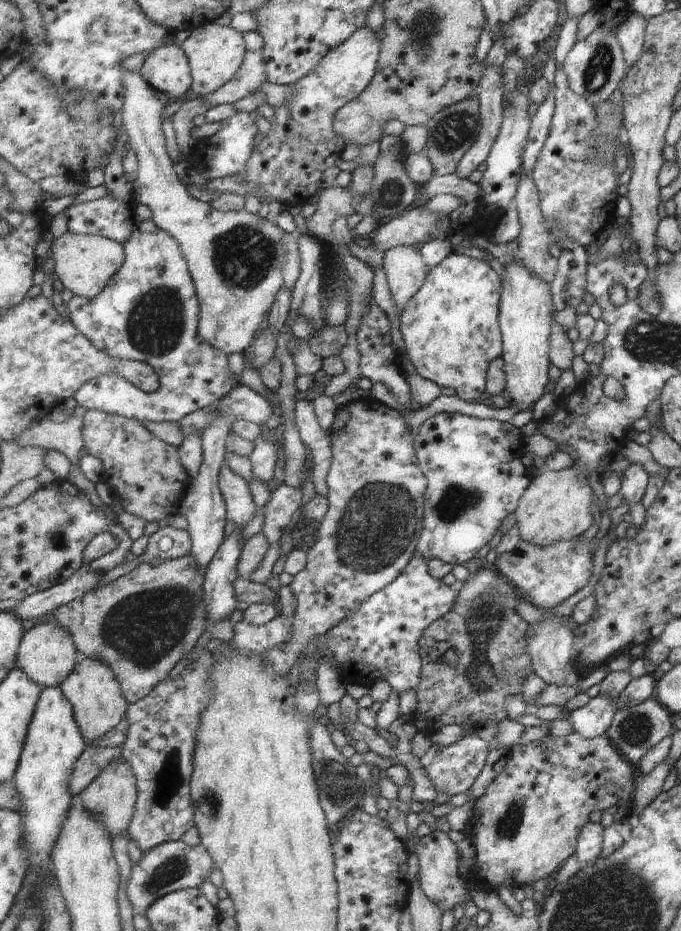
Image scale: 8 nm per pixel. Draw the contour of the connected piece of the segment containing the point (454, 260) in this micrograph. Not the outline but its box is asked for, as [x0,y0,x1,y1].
[400,252,503,401]

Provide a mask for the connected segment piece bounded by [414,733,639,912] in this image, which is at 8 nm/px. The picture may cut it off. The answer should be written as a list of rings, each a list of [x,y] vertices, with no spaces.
[[[572,733],[564,738],[559,738],[559,736],[553,736],[553,734],[547,734],[545,737],[532,741],[527,744],[515,745],[510,750],[508,755],[508,762],[504,770],[500,772],[498,778],[491,784],[491,786],[486,788],[486,794],[479,798],[473,807],[473,814],[469,818],[467,828],[469,829],[468,836],[472,837],[473,845],[477,848],[477,863],[471,867],[470,865],[463,867],[459,859],[457,843],[453,842],[445,832],[433,831],[428,836],[422,837],[418,840],[415,848],[416,856],[418,857],[418,862],[420,863],[420,884],[422,885],[423,891],[430,897],[431,900],[435,901],[439,906],[439,909],[443,912],[444,910],[453,910],[455,904],[461,904],[464,906],[472,900],[471,890],[477,888],[480,891],[492,892],[497,890],[497,888],[502,885],[517,888],[521,893],[527,890],[535,882],[547,878],[551,879],[551,876],[557,874],[559,871],[559,866],[563,865],[571,856],[575,855],[578,849],[578,839],[582,833],[582,829],[589,823],[589,816],[591,812],[599,810],[601,812],[613,811],[619,800],[626,794],[628,789],[637,782],[639,779],[638,771],[636,770],[635,764],[631,763],[625,755],[613,744],[609,736],[596,737],[593,739],[587,739],[579,737],[579,734]]]

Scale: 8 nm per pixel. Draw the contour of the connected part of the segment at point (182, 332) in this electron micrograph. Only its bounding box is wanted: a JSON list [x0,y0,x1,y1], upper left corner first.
[64,194,236,423]

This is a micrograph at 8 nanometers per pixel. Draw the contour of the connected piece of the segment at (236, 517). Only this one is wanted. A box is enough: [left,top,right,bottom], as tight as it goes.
[218,466,259,528]

